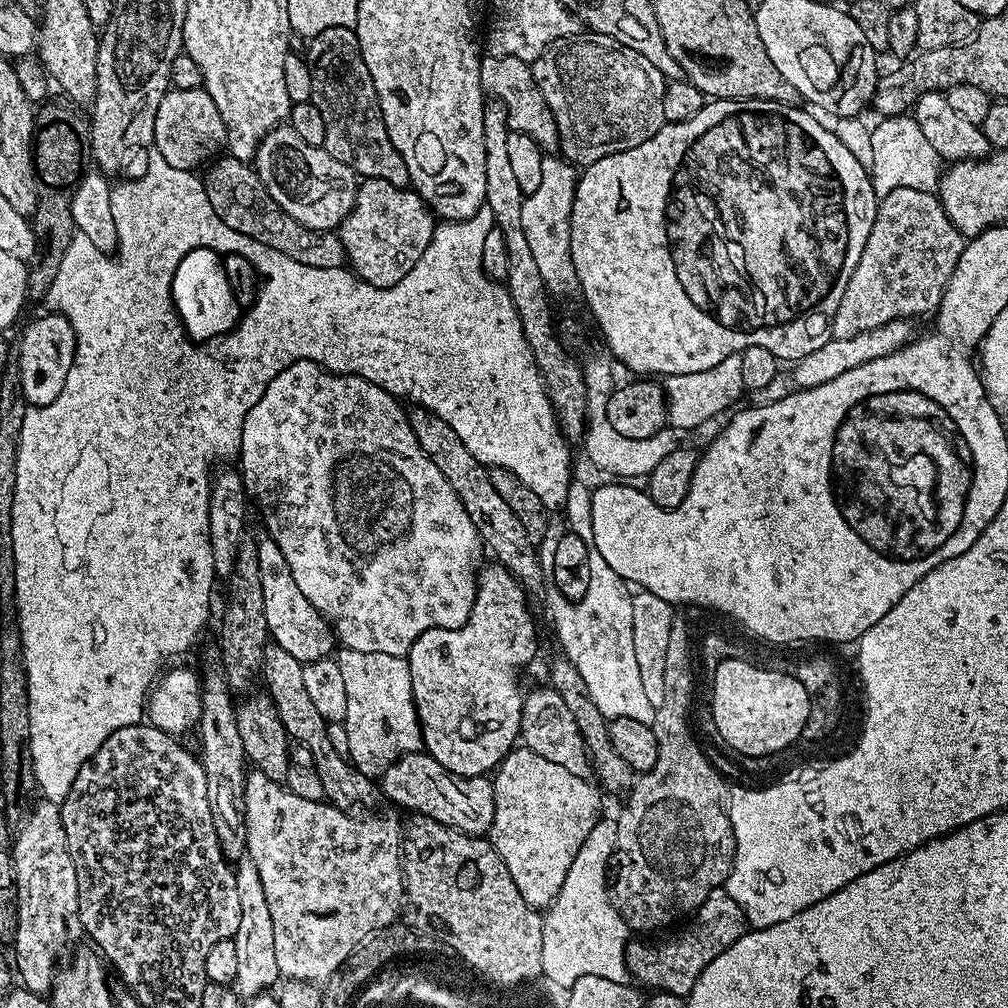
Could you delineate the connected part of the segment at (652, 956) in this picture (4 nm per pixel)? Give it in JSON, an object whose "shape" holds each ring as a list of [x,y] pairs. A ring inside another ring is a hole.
{"shape":[[[719,887],[710,893],[706,902],[702,902],[702,906],[696,909],[684,926],[681,932],[664,936],[661,940],[629,939],[625,946],[624,964],[629,977],[641,989],[669,992],[687,998],[702,970],[706,970],[706,966],[710,966],[710,962],[714,962],[722,950],[730,950],[730,946],[734,946],[734,942],[744,936],[749,923],[742,914],[742,906],[738,906],[738,902],[734,902],[734,898],[730,898],[723,887]]]}

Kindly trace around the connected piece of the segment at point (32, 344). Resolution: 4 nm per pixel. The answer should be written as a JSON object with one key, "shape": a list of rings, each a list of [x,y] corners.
{"shape":[[[59,314],[43,315],[25,326],[20,336],[20,353],[14,356],[15,363],[20,365],[24,400],[34,408],[50,406],[50,402],[62,394],[66,374],[70,374],[70,366],[76,357],[76,335],[70,322]]]}

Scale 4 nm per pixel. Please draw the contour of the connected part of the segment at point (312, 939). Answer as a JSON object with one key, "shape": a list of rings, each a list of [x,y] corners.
{"shape":[[[255,770],[247,773],[244,782],[242,801],[244,824],[248,827],[247,859],[254,862],[258,878],[262,880],[262,891],[266,894],[266,906],[270,906],[270,918],[274,921],[274,954],[278,957],[278,970],[281,977],[289,980],[306,980],[309,977],[324,977],[328,972],[336,972],[350,958],[350,954],[364,940],[389,928],[401,919],[400,903],[405,903],[404,895],[404,861],[402,859],[402,820],[396,816],[368,816],[365,820],[355,820],[351,811],[335,808],[327,802],[307,801],[283,783],[266,778],[266,774]]]}

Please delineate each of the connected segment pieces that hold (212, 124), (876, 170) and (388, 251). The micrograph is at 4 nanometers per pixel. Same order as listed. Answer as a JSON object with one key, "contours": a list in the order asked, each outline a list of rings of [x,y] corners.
{"contours":[[[[203,87],[194,90],[169,89],[158,106],[154,122],[154,150],[174,169],[195,171],[198,165],[211,161],[227,145],[228,131],[218,112],[218,106]]],[[[908,114],[903,116],[889,116],[879,121],[880,125],[875,125],[870,134],[870,143],[874,146],[874,162],[870,169],[872,185],[876,191],[877,197],[882,198],[890,194],[890,190],[922,190],[923,192],[936,192],[940,186],[940,177],[942,175],[942,161],[938,150],[930,146],[930,141],[918,130],[918,122]]],[[[361,179],[354,206],[338,229],[347,267],[370,286],[394,286],[402,282],[402,278],[414,270],[414,262],[426,254],[437,223],[432,209],[411,187],[399,188],[390,186],[390,182]]]]}

